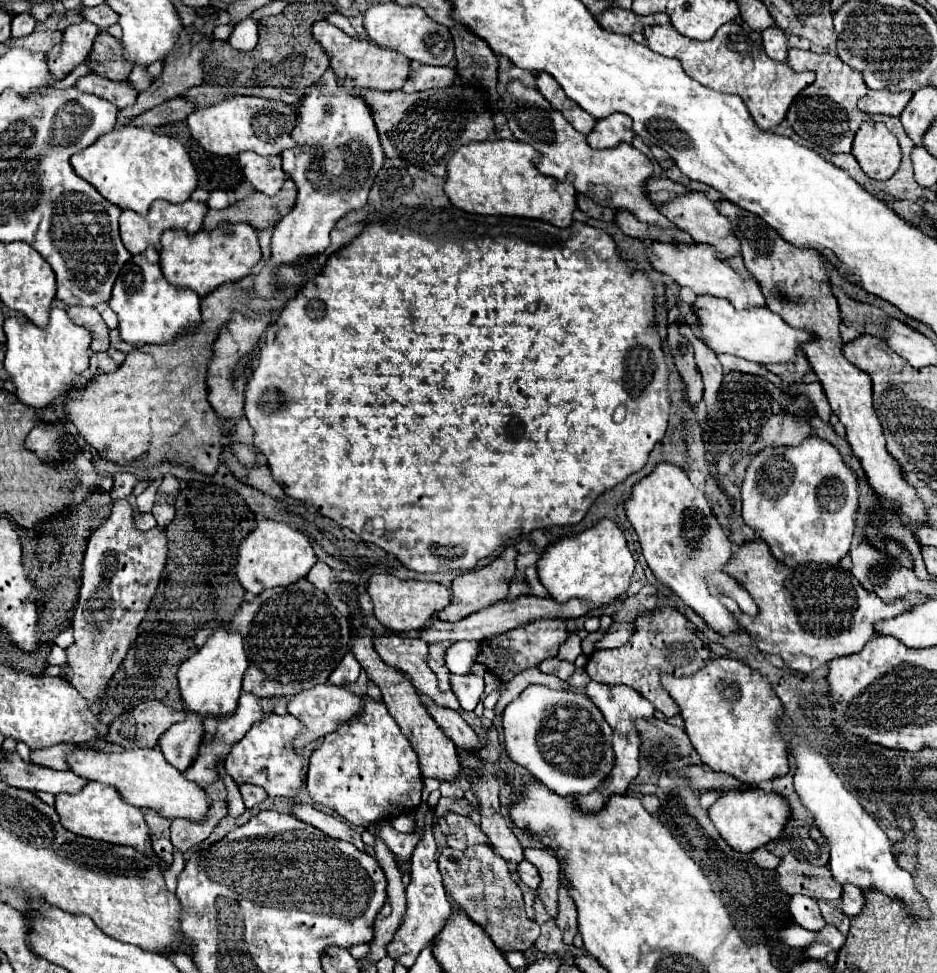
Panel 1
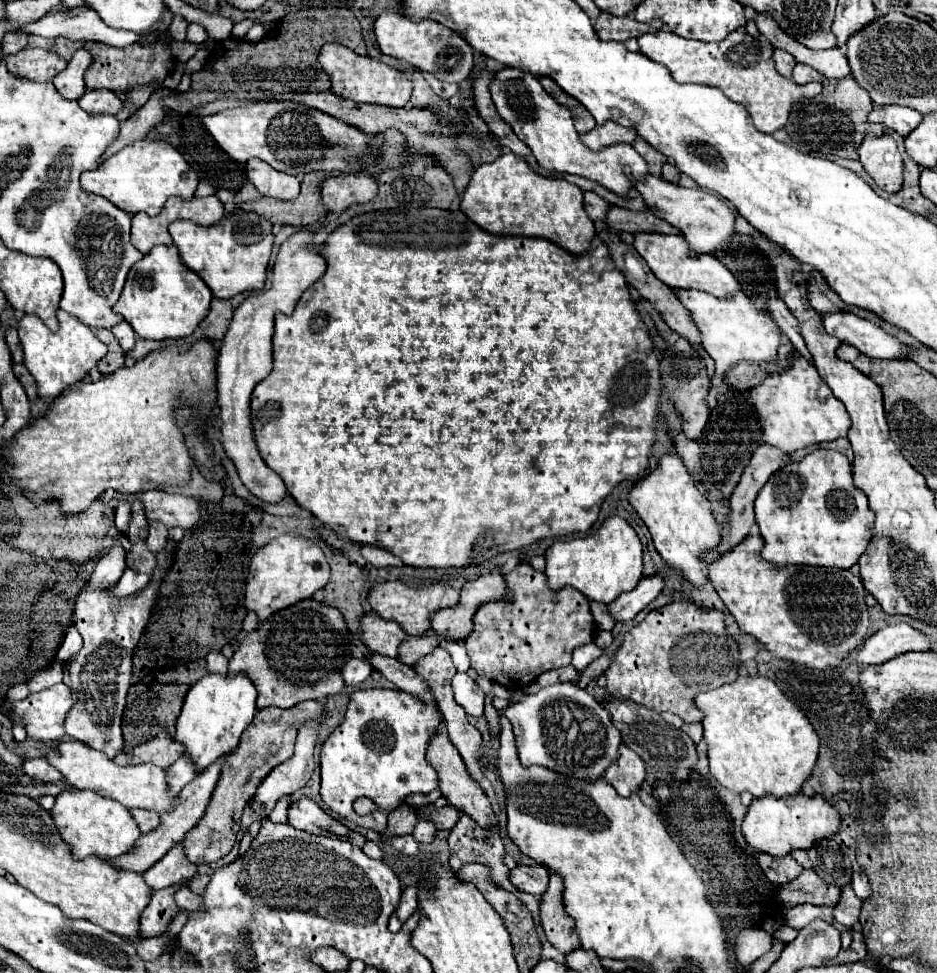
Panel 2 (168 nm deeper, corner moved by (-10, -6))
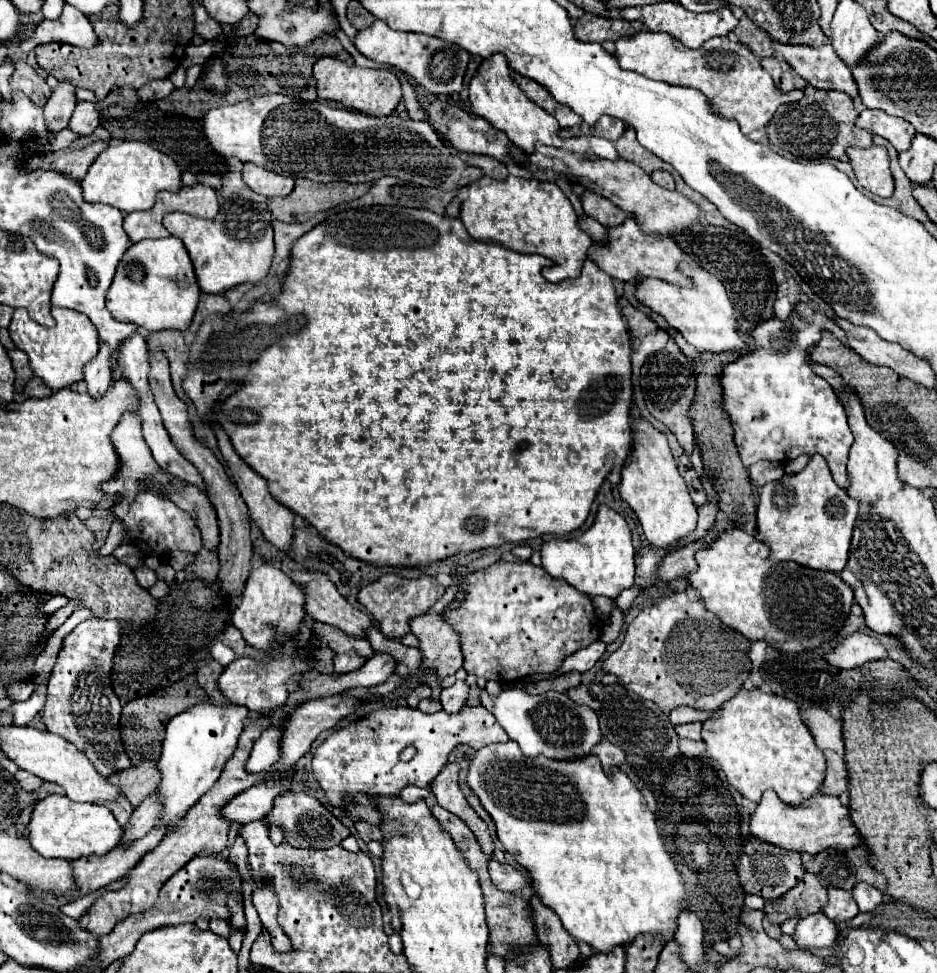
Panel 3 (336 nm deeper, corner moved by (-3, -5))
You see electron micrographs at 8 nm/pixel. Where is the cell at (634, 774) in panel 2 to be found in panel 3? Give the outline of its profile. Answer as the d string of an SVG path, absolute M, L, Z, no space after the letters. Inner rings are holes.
M602 738L602 742L594 746L592 754L596 754L600 758L600 762L608 774L610 774L612 766L620 766L624 762L624 752L618 746L610 744L606 738Z

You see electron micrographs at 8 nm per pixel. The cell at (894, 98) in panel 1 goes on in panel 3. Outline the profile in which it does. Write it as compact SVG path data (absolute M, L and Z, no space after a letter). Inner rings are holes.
M868 108L860 112L860 116L856 118L856 126L886 138L898 152L908 150L916 136L916 130L910 122L906 122L902 118L888 116L878 110L868 110Z

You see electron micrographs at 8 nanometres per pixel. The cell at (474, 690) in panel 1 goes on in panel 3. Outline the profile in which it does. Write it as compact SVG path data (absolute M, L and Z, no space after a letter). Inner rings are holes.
M458 680L454 686L444 688L440 694L440 702L442 702L442 710L448 714L456 714L462 710L464 702L468 696L468 684L464 680Z

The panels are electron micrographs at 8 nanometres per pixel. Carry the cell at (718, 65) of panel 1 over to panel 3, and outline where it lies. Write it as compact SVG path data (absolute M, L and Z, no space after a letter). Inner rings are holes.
M638 32L634 36L624 36L614 44L614 56L622 70L634 70L672 86L688 86L700 90L712 110L722 118L736 120L744 134L764 128L780 104L798 102L804 96L804 92L798 90L782 94L774 86L770 74L766 74L760 66L760 58L754 56L748 46L730 42L726 36L710 38L696 50L682 46L674 36L660 32Z

